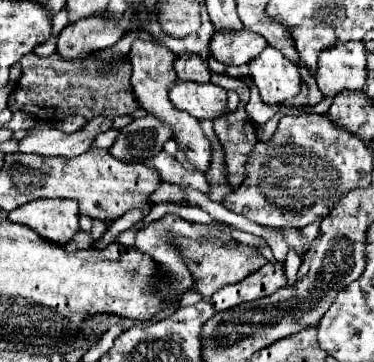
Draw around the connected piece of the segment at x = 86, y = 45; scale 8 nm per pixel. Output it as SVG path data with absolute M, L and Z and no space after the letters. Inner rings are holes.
M89 16L75 24L63 28L57 36L57 54L65 60L85 58L97 50L109 48L119 42L129 26L131 16L107 18L107 16Z

